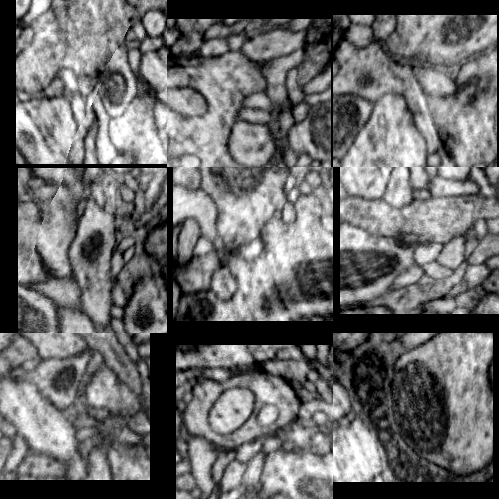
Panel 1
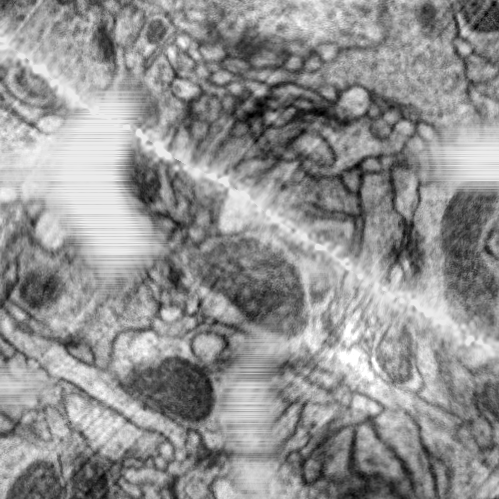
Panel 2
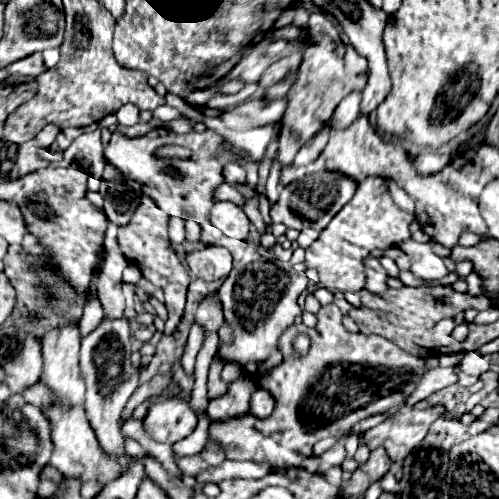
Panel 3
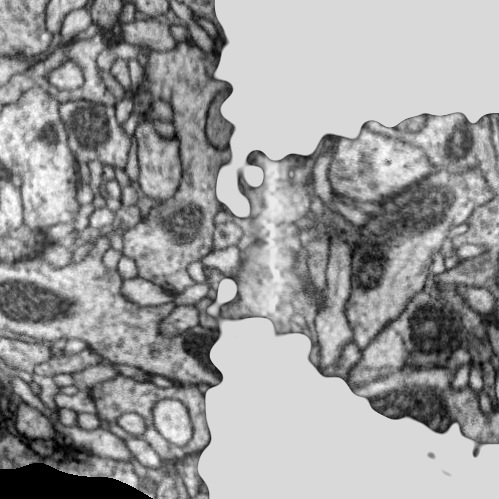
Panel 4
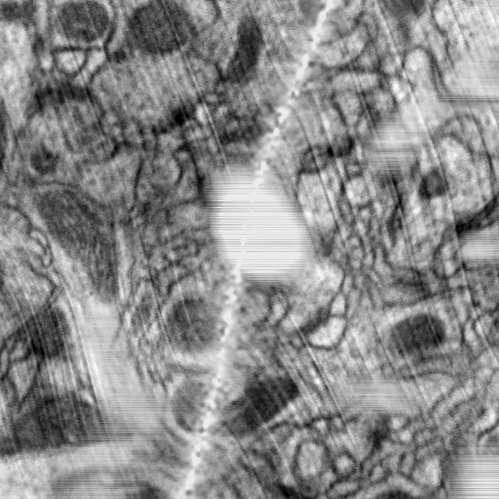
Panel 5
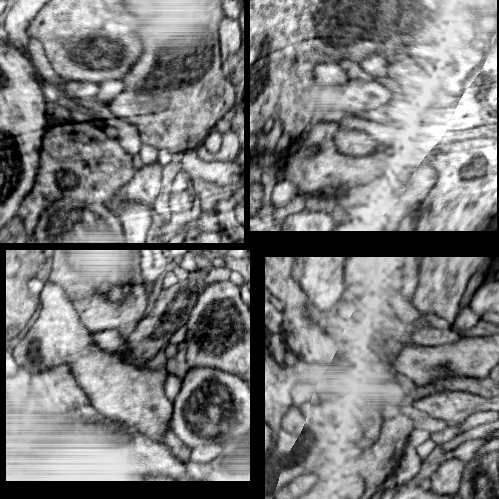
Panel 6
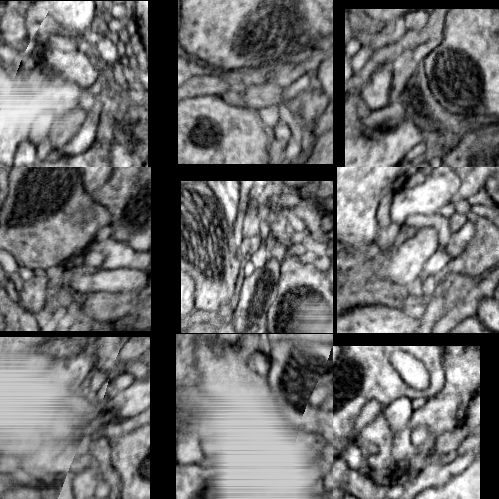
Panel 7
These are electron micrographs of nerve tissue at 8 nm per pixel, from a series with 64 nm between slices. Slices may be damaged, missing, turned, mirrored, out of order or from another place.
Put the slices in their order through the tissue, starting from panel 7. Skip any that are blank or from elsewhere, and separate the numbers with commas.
7, 6, 5, 4, 1, 3, 2

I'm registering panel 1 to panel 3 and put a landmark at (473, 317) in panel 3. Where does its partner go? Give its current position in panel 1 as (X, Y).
(490, 224)

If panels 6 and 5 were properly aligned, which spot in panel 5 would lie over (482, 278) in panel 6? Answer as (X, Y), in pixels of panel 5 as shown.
(457, 239)

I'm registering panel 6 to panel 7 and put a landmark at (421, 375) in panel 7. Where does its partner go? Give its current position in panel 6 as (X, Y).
(355, 428)

